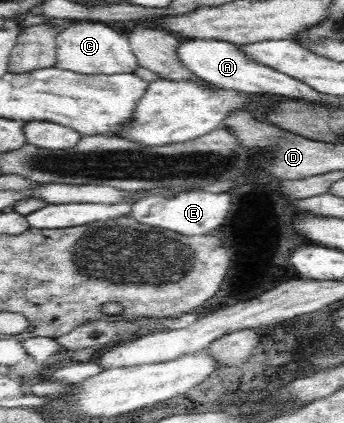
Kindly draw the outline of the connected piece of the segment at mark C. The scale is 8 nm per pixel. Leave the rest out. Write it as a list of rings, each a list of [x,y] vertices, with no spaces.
[[[69,20],[56,37],[55,67],[82,74],[114,74],[135,72],[137,57],[133,54],[127,35],[118,33],[105,22]]]

